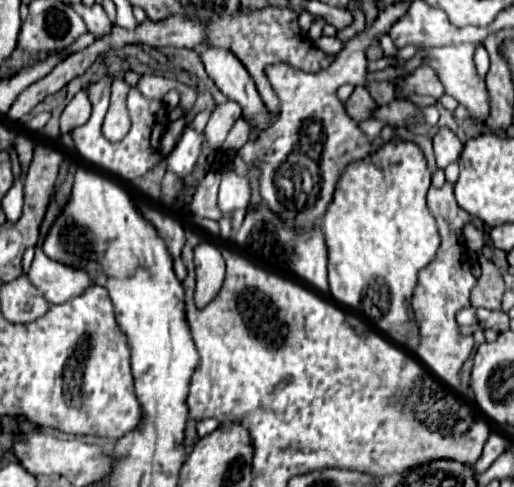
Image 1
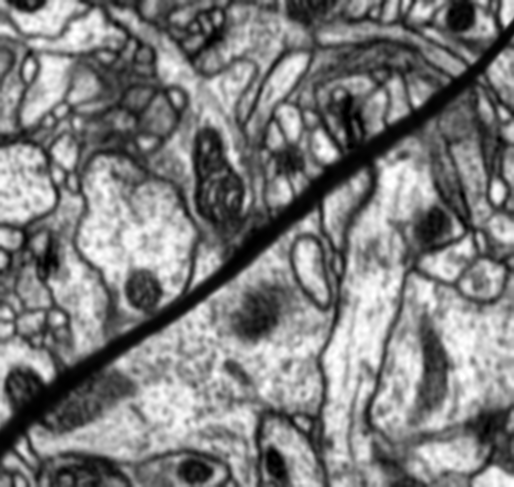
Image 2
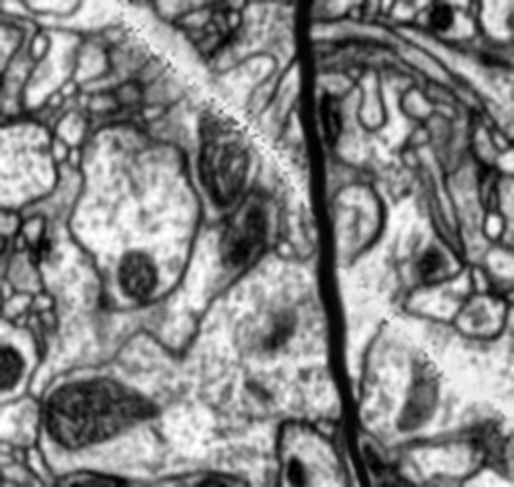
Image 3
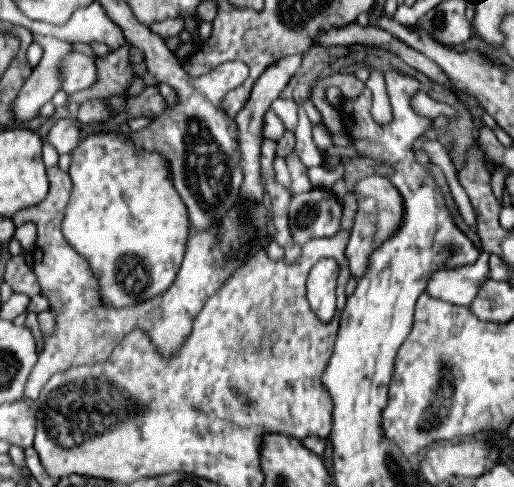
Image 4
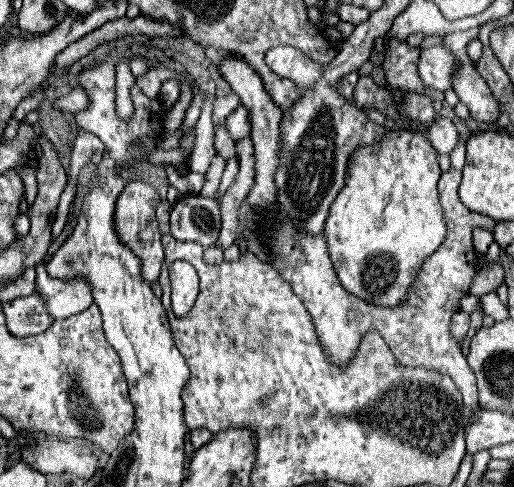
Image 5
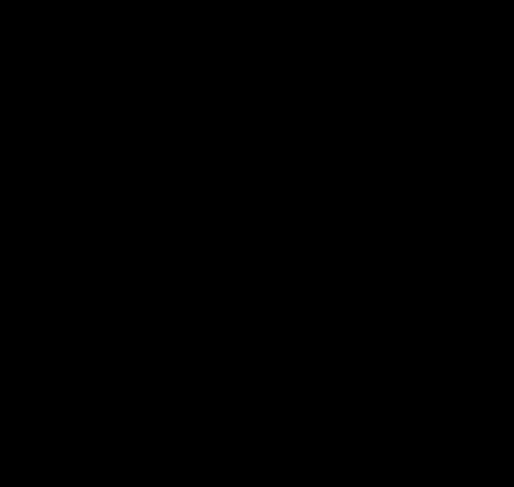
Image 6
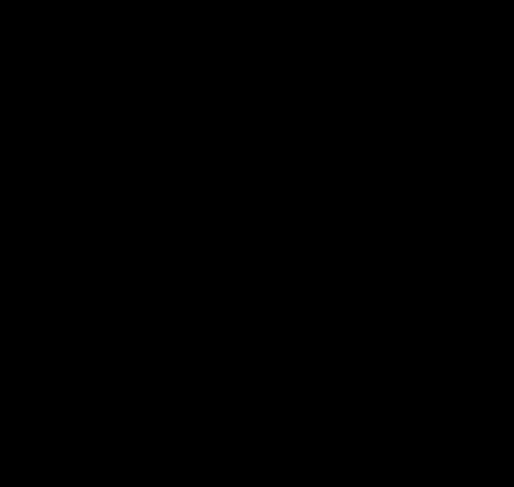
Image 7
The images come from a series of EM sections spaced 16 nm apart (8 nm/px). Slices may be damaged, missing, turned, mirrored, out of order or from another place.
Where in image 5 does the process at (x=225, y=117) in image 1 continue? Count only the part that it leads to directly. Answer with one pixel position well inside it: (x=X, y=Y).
(x=224, y=107)

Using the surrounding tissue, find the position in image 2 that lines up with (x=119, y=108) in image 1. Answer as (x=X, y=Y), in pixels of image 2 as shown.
(x=398, y=105)

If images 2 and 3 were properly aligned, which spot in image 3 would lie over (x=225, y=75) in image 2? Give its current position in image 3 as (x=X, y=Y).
(x=240, y=70)

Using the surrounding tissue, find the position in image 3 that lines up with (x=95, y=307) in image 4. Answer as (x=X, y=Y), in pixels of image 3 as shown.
(x=98, y=307)

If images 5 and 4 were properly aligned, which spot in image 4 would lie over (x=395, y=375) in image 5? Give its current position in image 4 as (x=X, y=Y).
(x=111, y=371)

